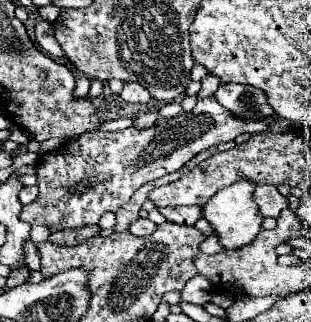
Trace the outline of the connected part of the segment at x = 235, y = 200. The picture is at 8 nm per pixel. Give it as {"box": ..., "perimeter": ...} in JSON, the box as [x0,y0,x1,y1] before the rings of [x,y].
{"box":[202,180,264,250],"perimeter":[[[238,180],[238,184],[230,184],[230,188],[218,190],[202,208],[204,218],[212,224],[220,242],[230,250],[250,244],[260,232],[264,216],[258,212],[258,204],[254,204],[254,188],[256,184],[252,184],[252,180]]]}

